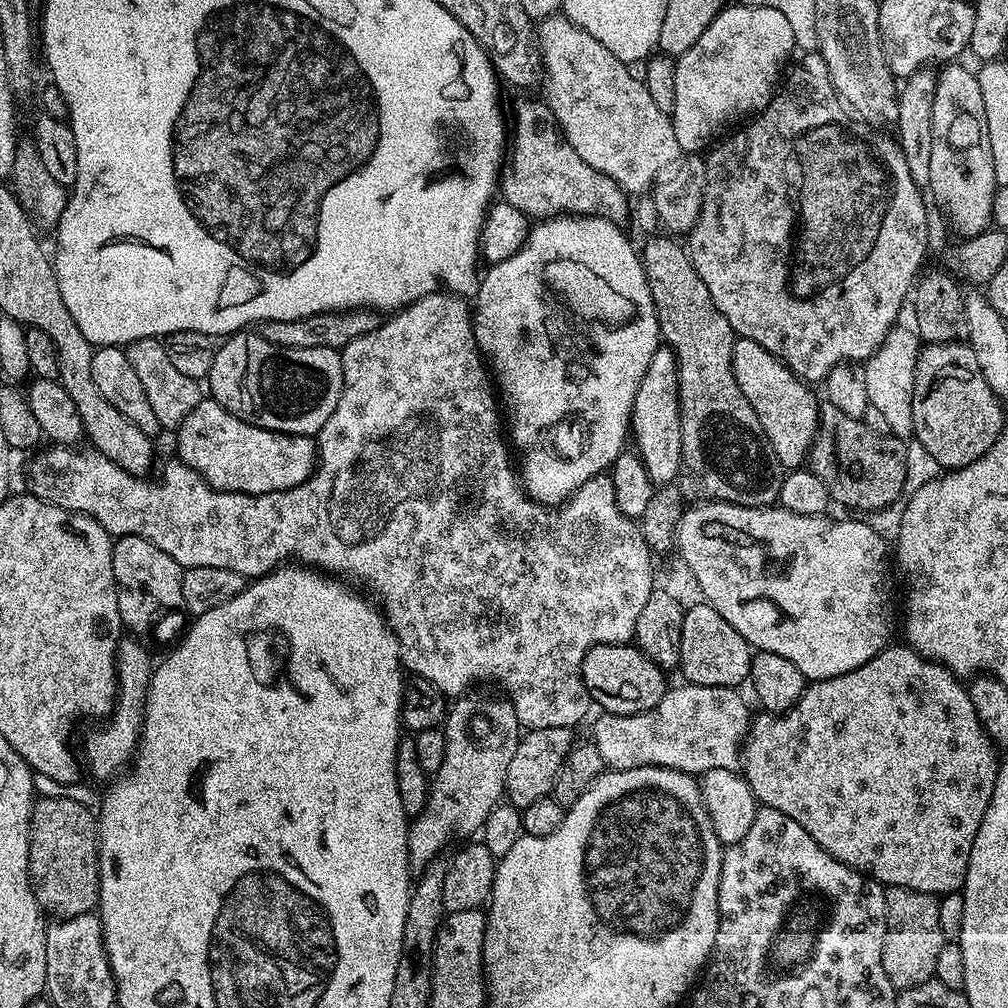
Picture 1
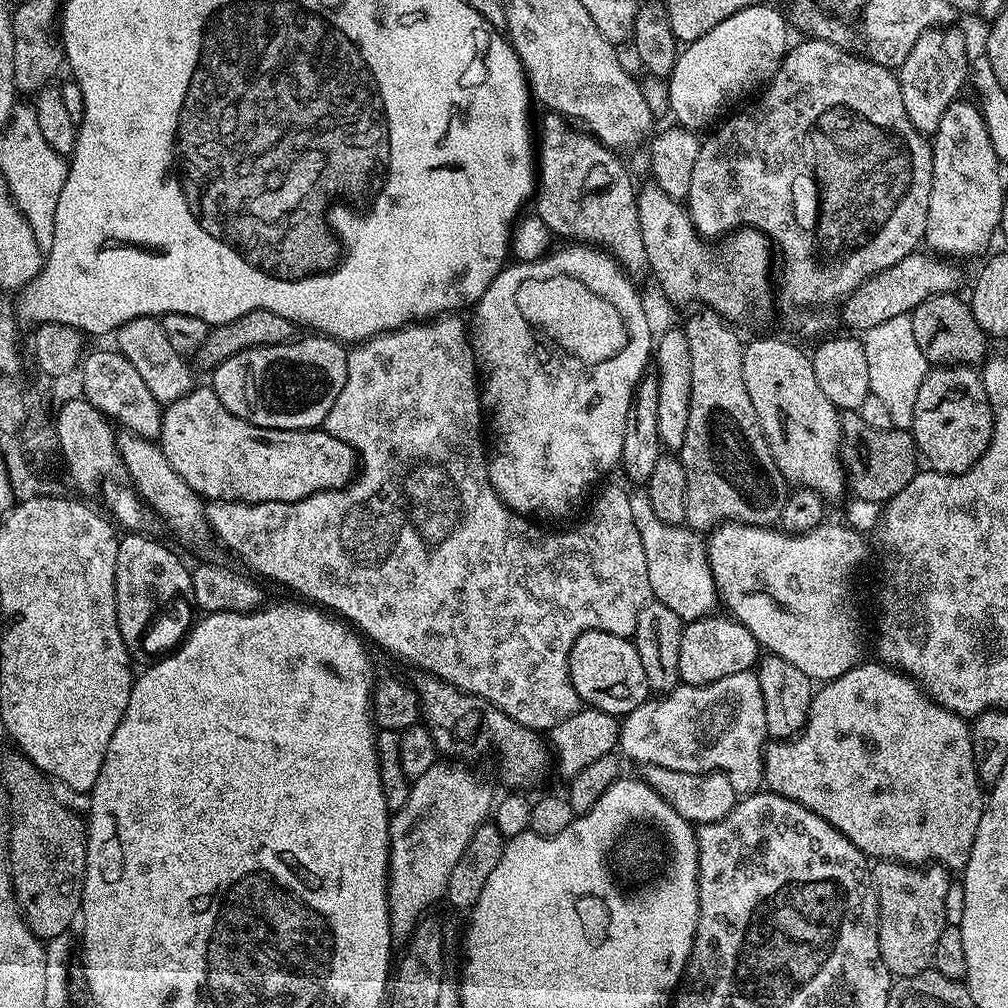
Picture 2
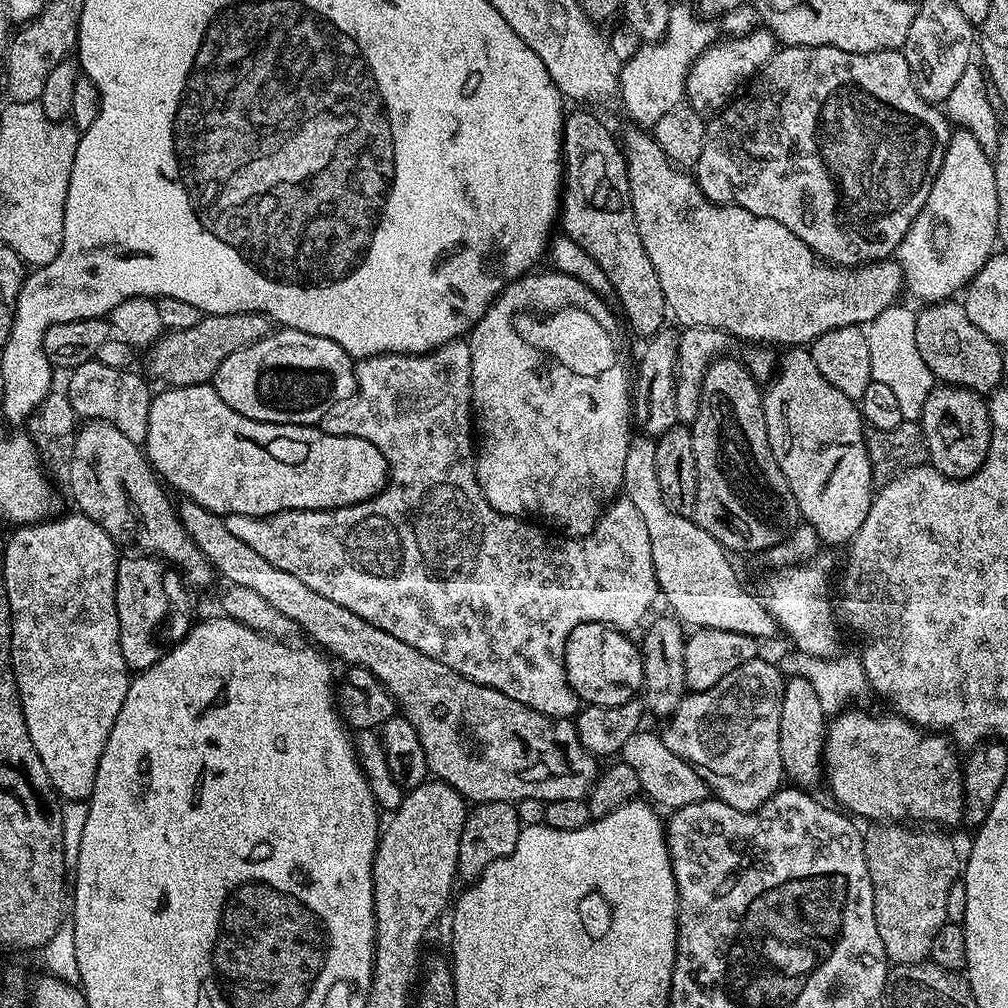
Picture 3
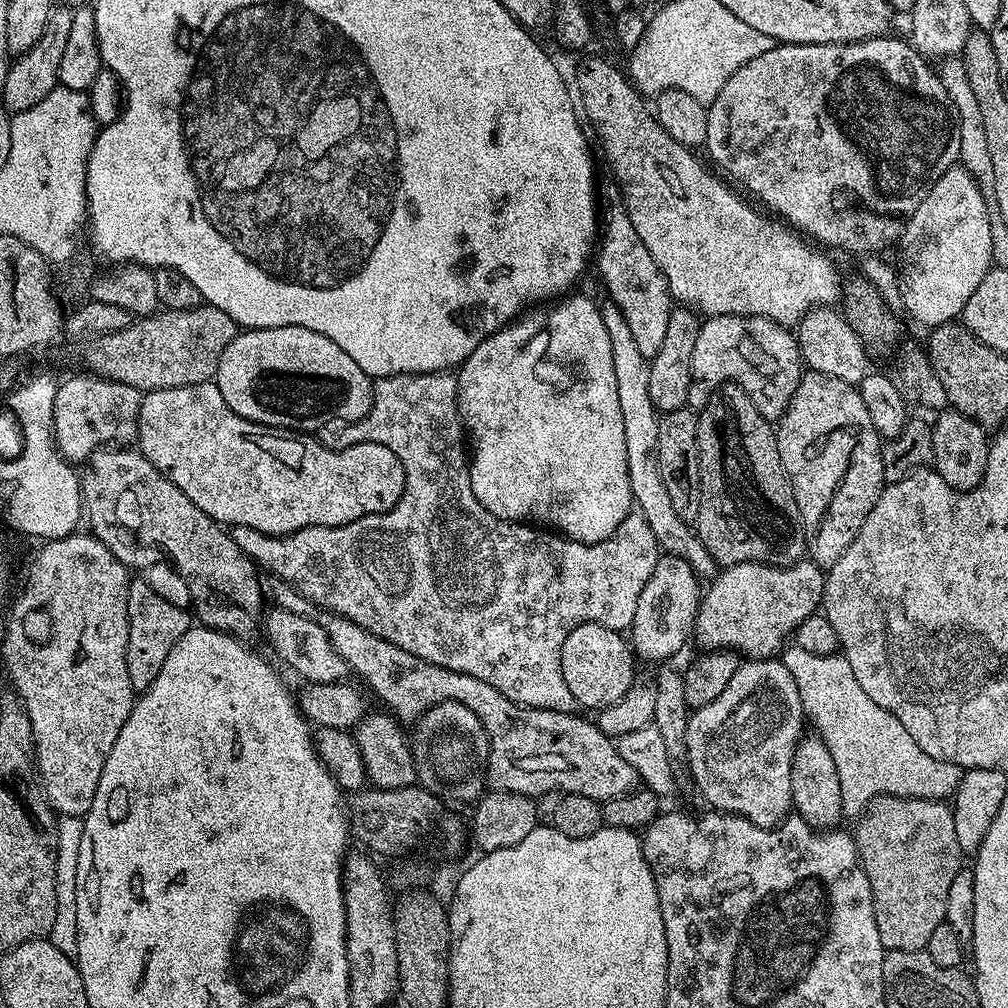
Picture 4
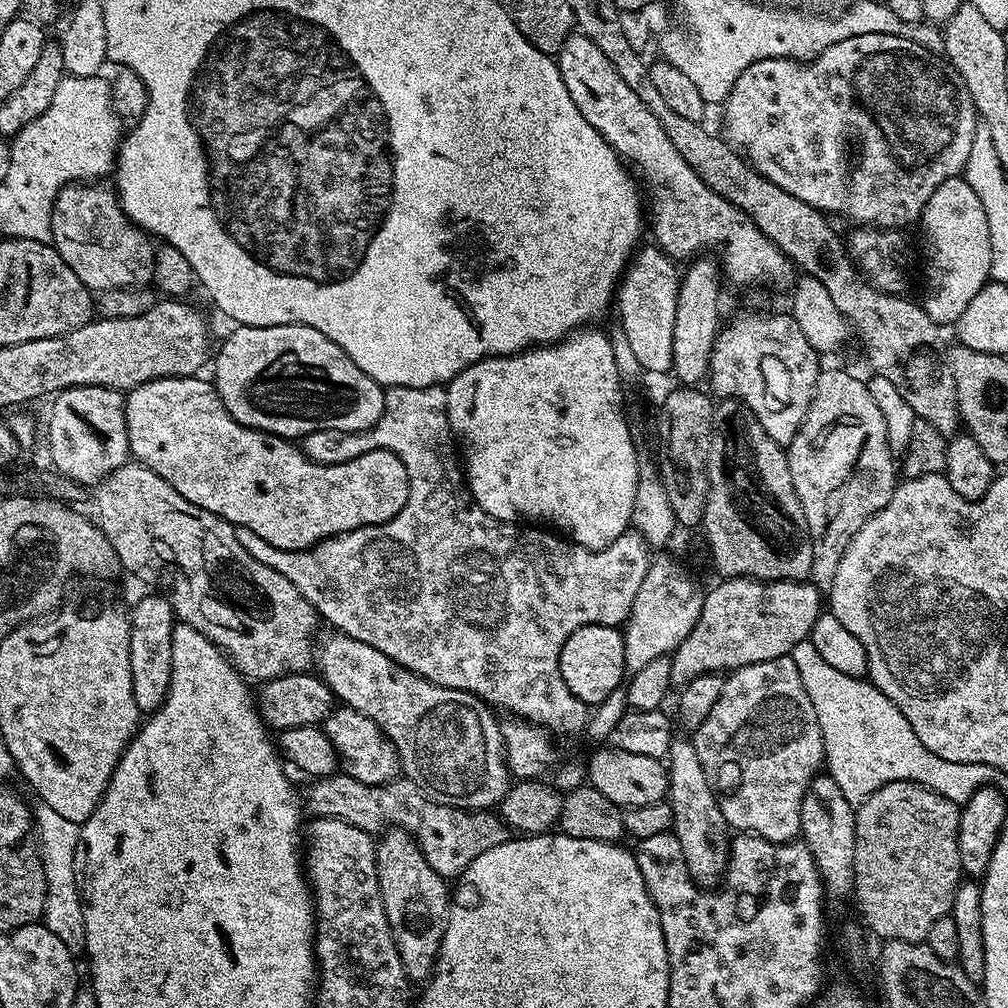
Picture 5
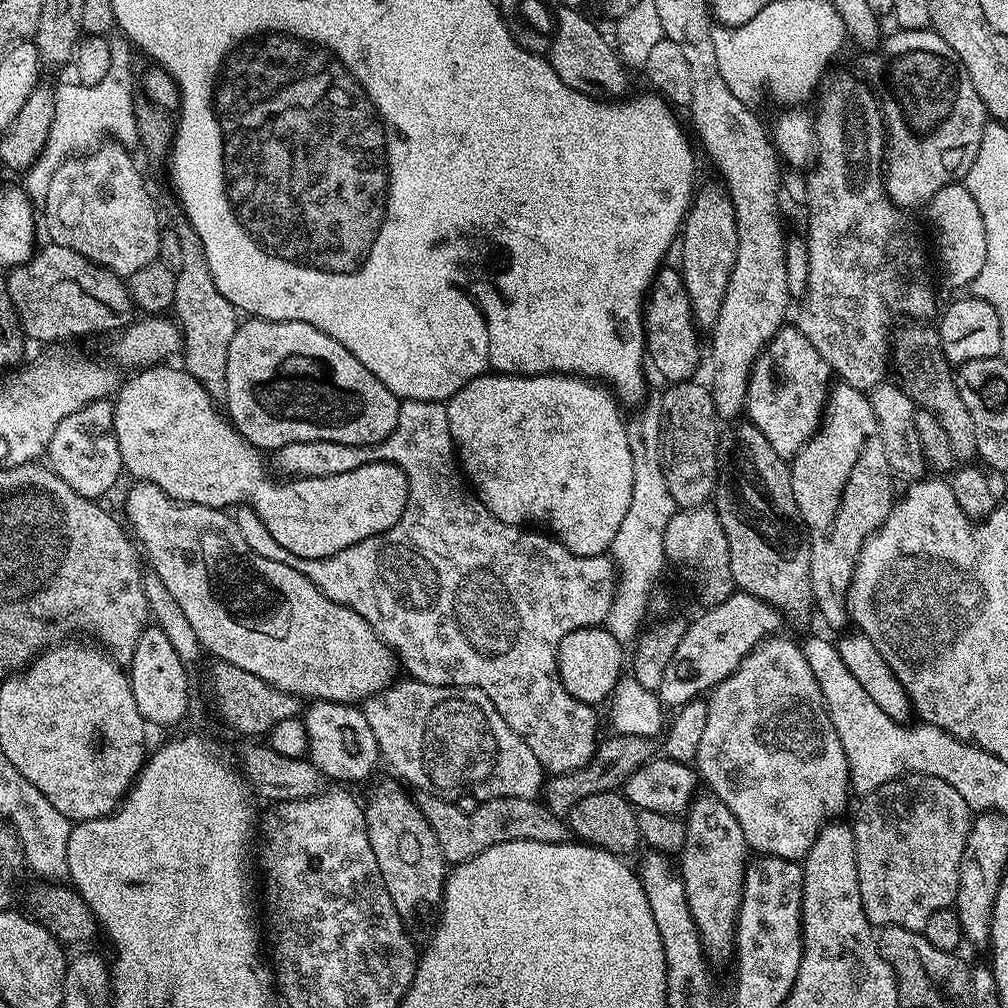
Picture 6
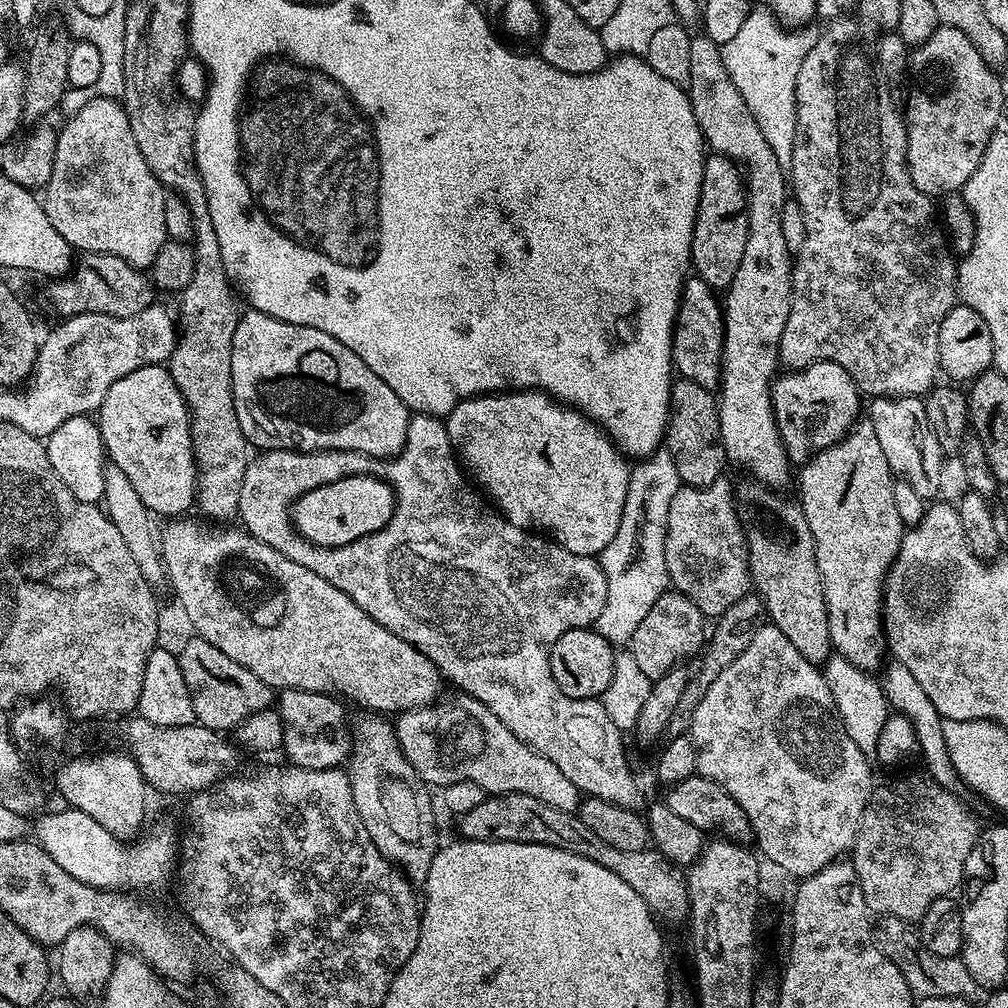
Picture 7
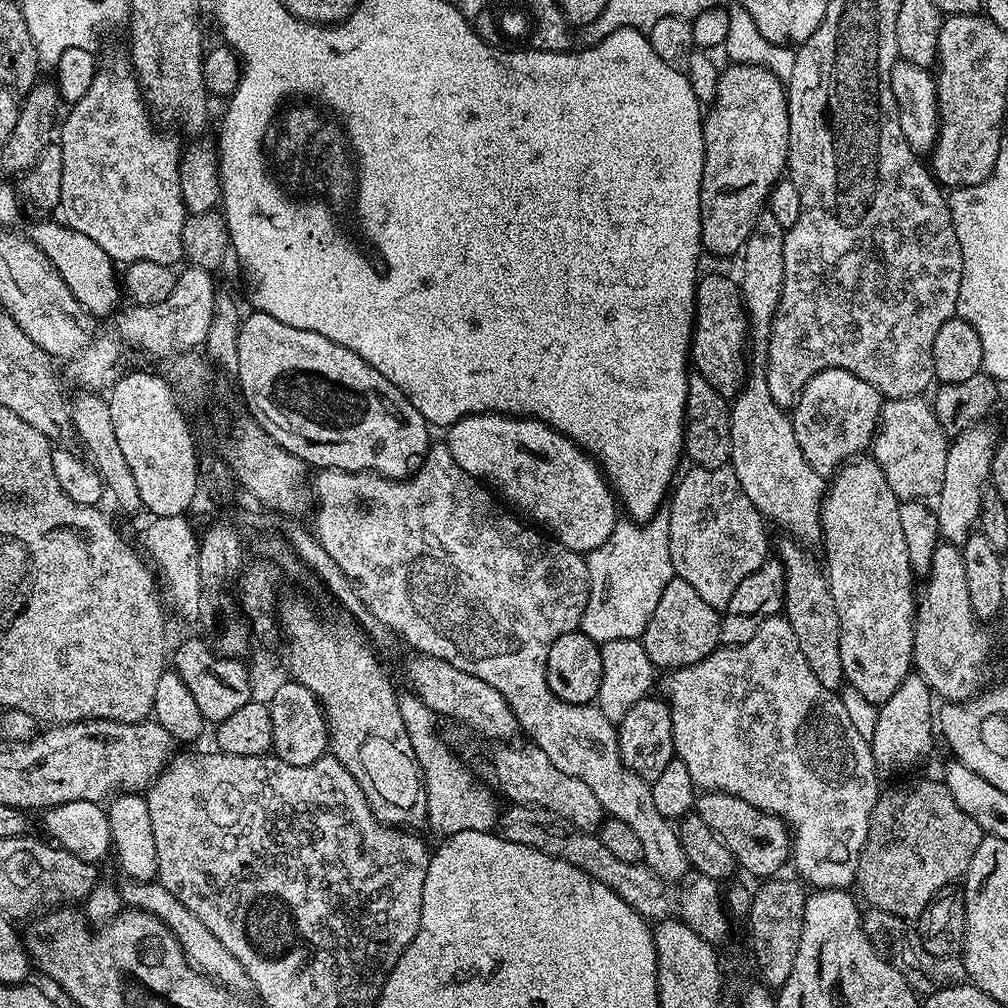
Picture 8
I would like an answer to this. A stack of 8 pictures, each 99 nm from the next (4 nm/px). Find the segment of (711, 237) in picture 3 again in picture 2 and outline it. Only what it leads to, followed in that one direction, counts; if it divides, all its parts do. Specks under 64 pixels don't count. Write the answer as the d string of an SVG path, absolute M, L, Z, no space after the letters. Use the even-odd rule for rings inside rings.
M655 182L639 189L636 205L648 266L666 299L676 304L712 308L729 322L767 318L768 311L774 308L774 245L764 233L757 228L737 228L717 243L721 244L716 252L708 252L705 237L696 231L687 207L666 195ZM928 250L911 252L902 262L896 262L876 276L871 276L861 288L857 288L842 305L845 329L865 334L874 326L898 315L909 315L926 298L959 293L964 284L964 272L957 261L933 254ZM852 328L857 328L852 329Z

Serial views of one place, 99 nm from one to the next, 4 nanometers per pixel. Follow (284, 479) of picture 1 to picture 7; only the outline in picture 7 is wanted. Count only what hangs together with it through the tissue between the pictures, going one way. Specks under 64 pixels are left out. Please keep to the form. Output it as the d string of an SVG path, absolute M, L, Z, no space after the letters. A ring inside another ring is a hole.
M147 364L134 370L134 374L126 374L126 378L118 378L106 393L98 423L107 457L130 478L130 486L138 490L138 498L146 502L149 511L160 518L180 518L188 507L196 504L198 469L192 452L192 417L188 414L187 401L164 364ZM343 476L338 482L320 484L294 505L292 522L304 539L320 548L341 548L358 538L382 530L396 509L396 494L377 476Z

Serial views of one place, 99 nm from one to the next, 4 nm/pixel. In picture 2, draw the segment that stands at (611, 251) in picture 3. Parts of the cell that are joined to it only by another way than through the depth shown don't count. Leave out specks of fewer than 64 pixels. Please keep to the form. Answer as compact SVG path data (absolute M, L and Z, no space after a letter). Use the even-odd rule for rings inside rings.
M548 112L545 117L545 120L541 124L538 124L538 183L534 193L534 205L536 204L536 208L534 208L535 215L540 216L542 222L546 222L546 226L557 237L565 236L565 241L595 246L607 252L609 256L613 256L616 259L617 264L628 273L629 277L637 278L636 276L642 275L643 272L647 273L649 266L648 259L646 258L646 246L642 242L642 226L638 222L638 206L636 205L638 188L637 185L632 185L632 176L628 173L627 166L620 161L623 159L613 149L605 147L591 133L574 127L565 117L558 115L557 112Z

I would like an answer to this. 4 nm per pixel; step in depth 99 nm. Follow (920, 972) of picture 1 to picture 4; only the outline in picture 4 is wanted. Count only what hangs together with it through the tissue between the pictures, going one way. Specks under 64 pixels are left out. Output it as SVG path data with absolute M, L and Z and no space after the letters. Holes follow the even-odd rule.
M875 796L855 821L856 854L864 867L876 907L878 938L890 952L919 952L930 942L930 934L945 923L946 897L954 874L962 866L962 853L954 831L954 814L947 803L939 800L919 800L909 796Z

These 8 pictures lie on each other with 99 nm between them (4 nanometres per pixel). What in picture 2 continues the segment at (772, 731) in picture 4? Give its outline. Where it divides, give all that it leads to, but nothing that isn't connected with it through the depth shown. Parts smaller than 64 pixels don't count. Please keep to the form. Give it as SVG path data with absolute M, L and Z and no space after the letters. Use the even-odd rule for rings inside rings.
M749 670L709 684L681 683L672 692L645 700L642 706L623 717L618 748L625 757L637 760L640 766L657 764L670 770L701 774L720 772L738 794L751 794L761 791L764 784L764 750L769 740L762 686L755 671Z

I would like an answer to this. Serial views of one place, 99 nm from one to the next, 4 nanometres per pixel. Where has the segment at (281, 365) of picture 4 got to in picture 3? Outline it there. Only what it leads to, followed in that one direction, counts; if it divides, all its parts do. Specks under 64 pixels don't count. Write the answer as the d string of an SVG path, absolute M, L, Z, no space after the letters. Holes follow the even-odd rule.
M281 327L262 338L262 342L230 354L218 366L214 387L230 410L251 420L316 426L331 408L345 404L356 392L356 364L330 338Z

